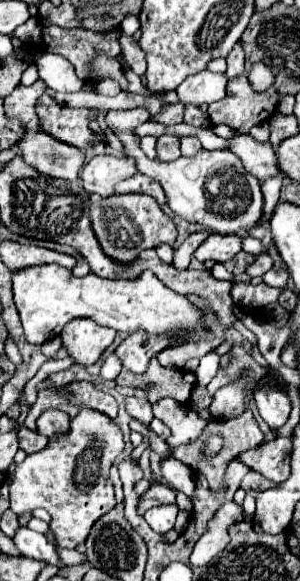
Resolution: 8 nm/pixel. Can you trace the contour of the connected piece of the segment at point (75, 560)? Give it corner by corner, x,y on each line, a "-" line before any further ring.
57,549
59,551
59,557
63,559
63,563
67,565
81,565
81,563
87,563
87,557
81,555
79,551
75,549

